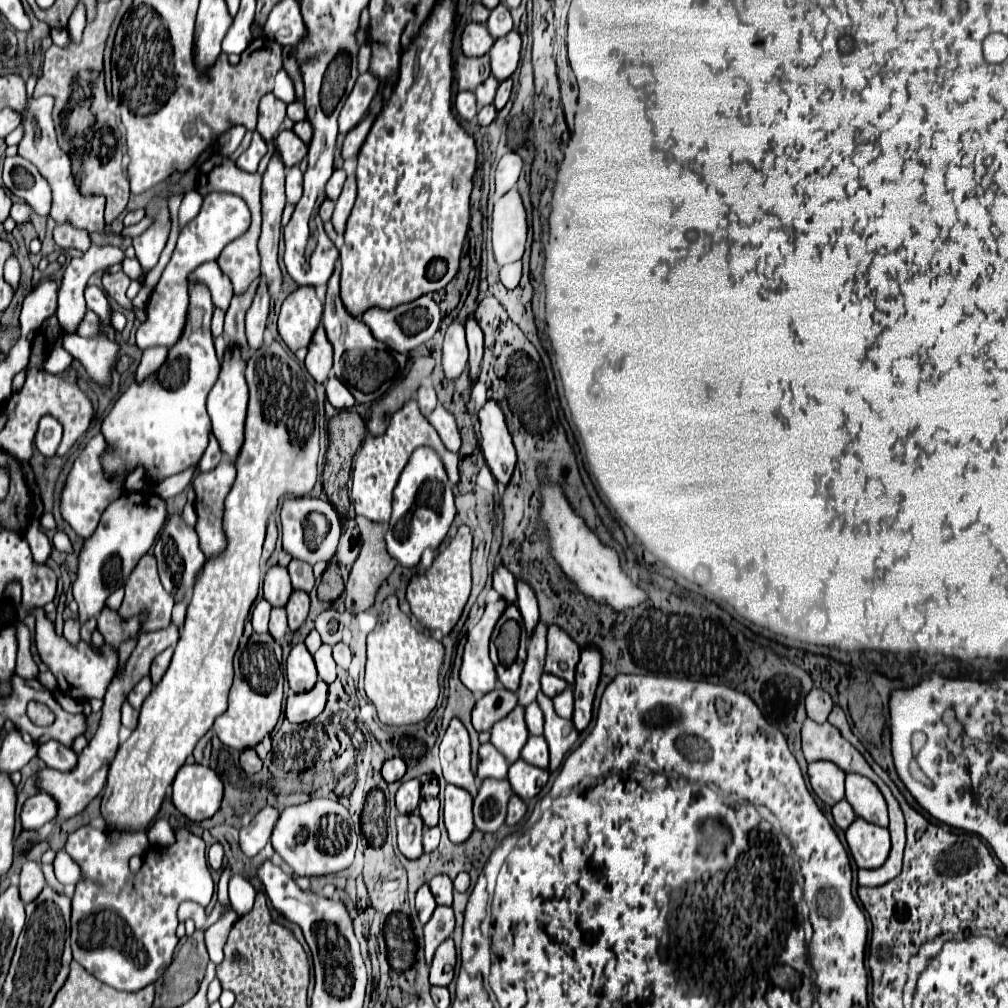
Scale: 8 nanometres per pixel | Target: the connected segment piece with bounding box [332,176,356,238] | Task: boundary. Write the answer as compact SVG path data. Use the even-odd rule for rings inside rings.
M348 176L346 182L344 182L344 190L342 190L340 198L336 200L334 214L332 214L332 226L334 226L336 234L338 234L338 238L344 234L346 220L350 216L350 210L354 206L354 200L356 200L356 178L354 176Z

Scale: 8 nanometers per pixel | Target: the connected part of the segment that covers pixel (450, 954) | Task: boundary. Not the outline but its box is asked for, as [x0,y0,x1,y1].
[430,938,456,986]

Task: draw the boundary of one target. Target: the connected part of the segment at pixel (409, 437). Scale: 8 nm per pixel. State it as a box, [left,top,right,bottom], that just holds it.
[350,398,460,522]

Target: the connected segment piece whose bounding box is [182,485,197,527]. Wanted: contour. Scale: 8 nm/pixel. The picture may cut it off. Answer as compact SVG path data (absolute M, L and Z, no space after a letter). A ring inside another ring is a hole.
M190 485L188 493L187 493L187 503L185 505L185 508L183 510L183 518L186 524L189 526L195 526L196 524L196 510L195 510L195 493L193 486Z

